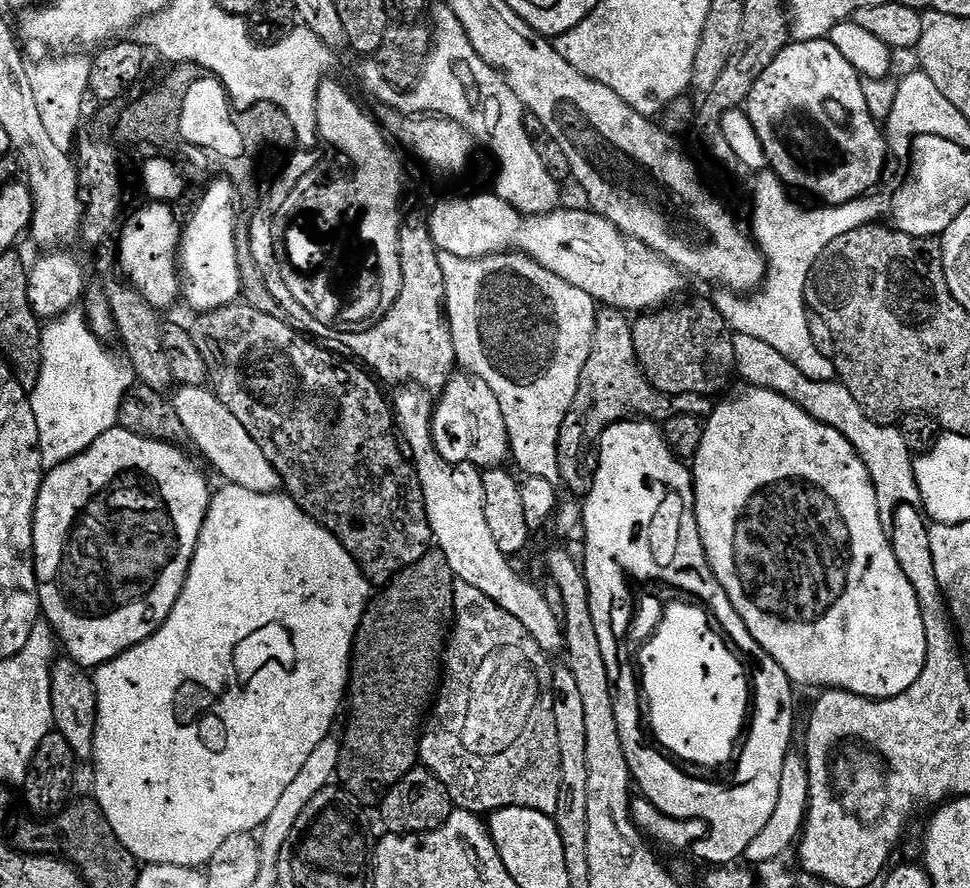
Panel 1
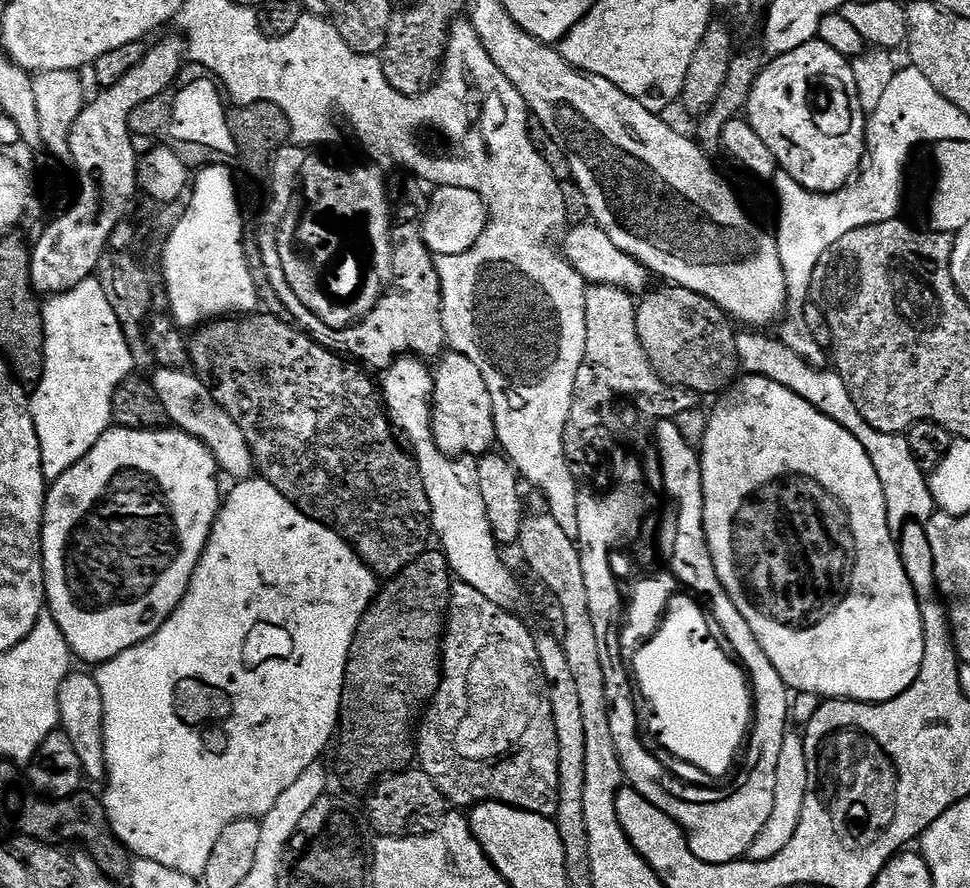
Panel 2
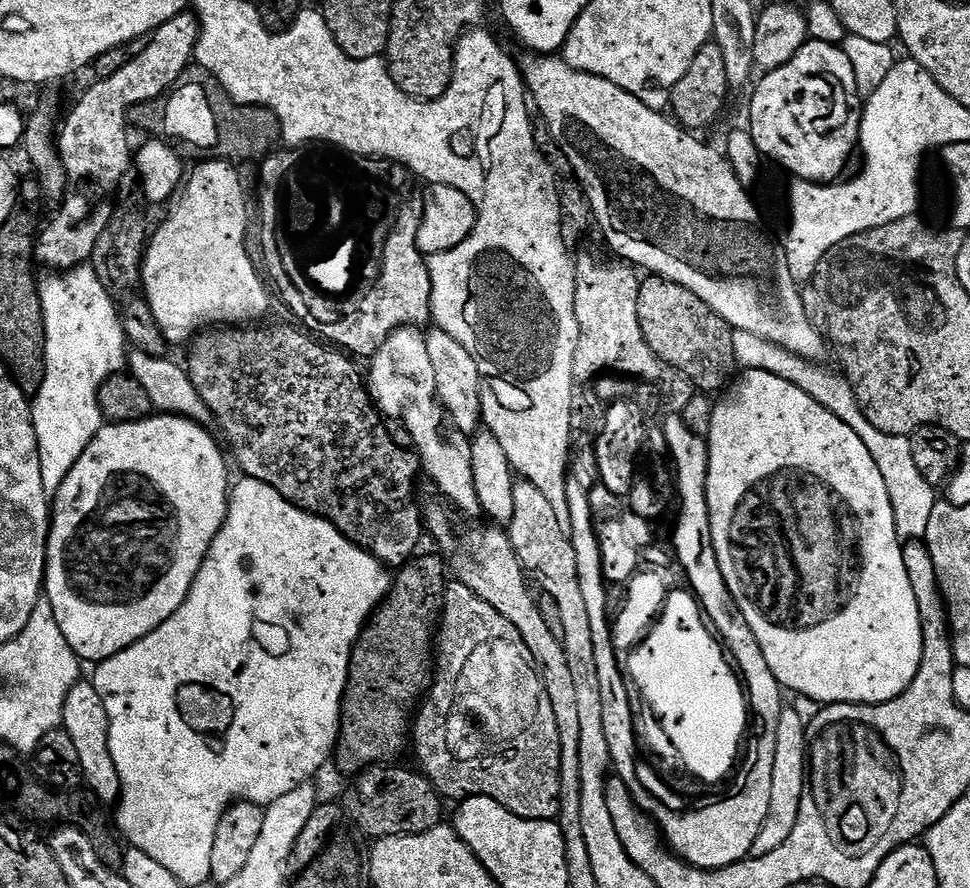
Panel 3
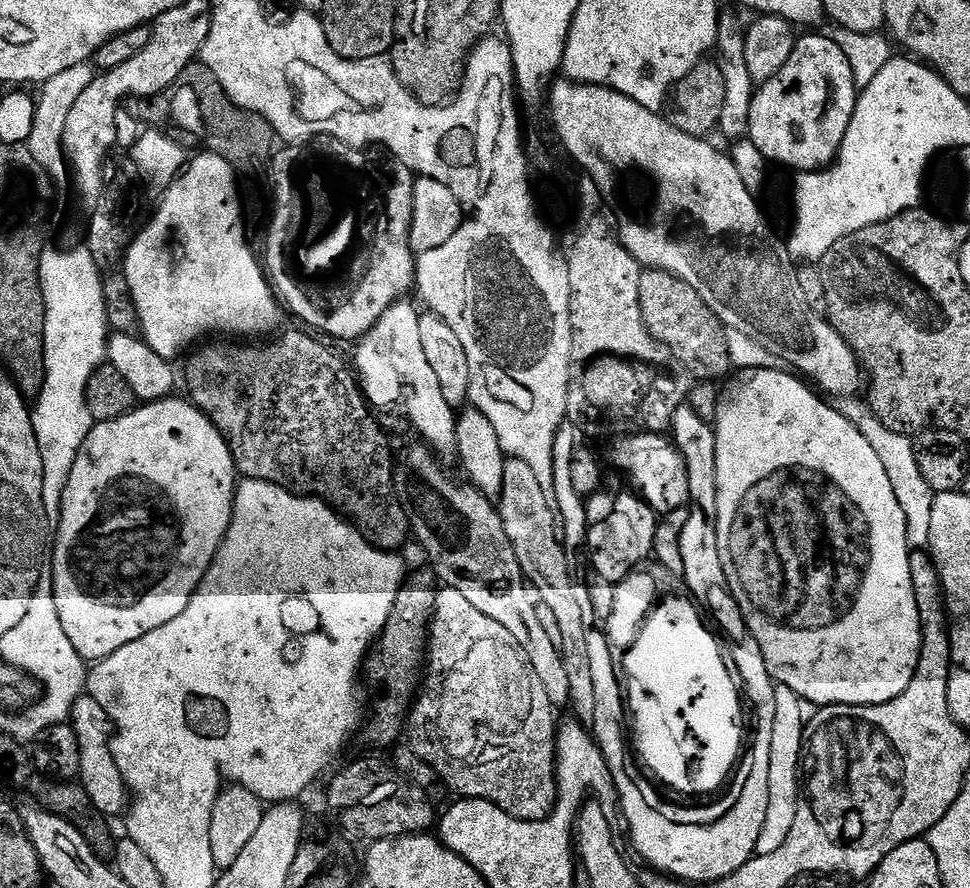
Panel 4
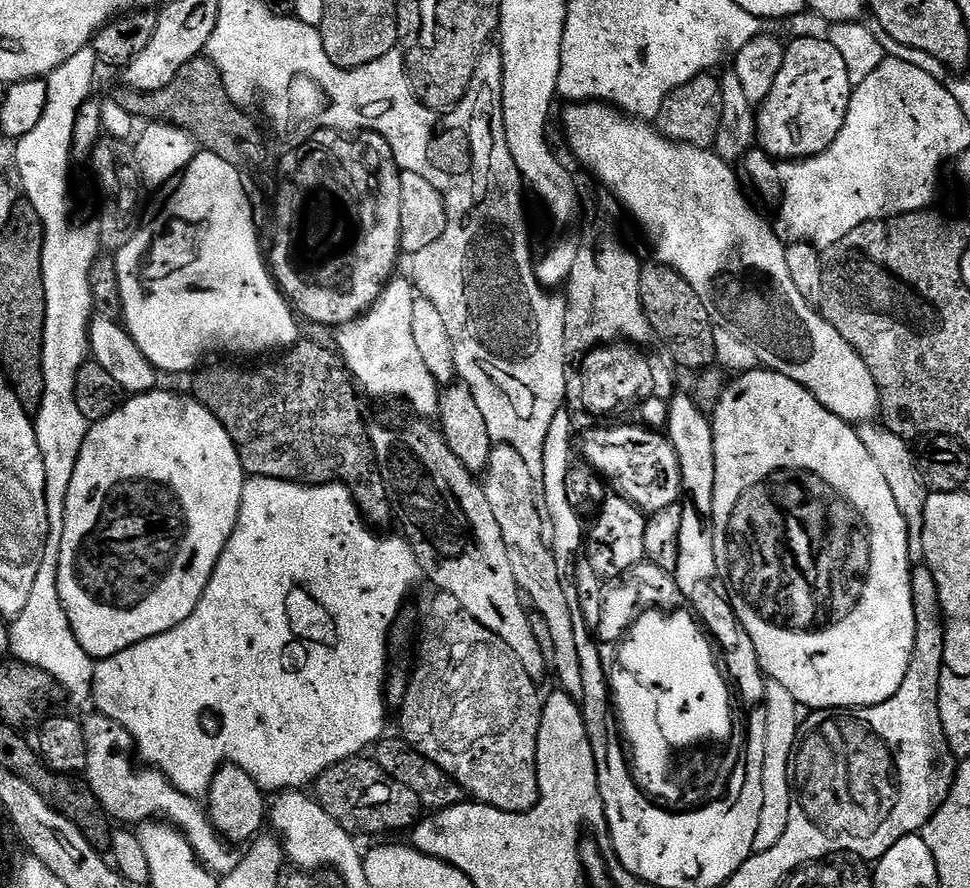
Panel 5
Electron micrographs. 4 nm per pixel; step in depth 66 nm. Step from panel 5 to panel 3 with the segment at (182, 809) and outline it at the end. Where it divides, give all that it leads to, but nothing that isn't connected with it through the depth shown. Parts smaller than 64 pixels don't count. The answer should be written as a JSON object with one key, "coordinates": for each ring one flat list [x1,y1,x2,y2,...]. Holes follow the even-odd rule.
{"coordinates":[[78,682,70,690,70,694,66,694,62,726,66,734,70,734,70,739,78,750,87,791,92,792,101,805,115,805,120,798,120,779,108,745,108,715,106,706,102,706,98,690,91,682]]}

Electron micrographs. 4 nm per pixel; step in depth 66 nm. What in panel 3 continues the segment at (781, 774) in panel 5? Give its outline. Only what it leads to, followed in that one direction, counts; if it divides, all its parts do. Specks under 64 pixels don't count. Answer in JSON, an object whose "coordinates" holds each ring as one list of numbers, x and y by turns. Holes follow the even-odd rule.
{"coordinates":[[781,707,778,718,778,742,774,746,774,774,770,777,770,810,766,810,766,822,762,822,762,830,758,830,758,838,754,838,752,856,765,856,773,850,778,850,786,838,794,830,794,822,798,822,798,810,802,806,802,794,808,778,808,730,805,717,800,717,796,708]]}

